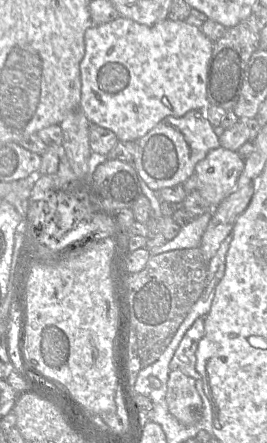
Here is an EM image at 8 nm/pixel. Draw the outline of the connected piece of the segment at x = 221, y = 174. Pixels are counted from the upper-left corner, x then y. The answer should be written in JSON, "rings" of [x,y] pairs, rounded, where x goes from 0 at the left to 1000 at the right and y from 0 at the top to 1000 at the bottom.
{"rings":[[[820,332],[730,377],[745,433],[790,470],[813,467],[884,422],[918,359],[891,343]]]}

